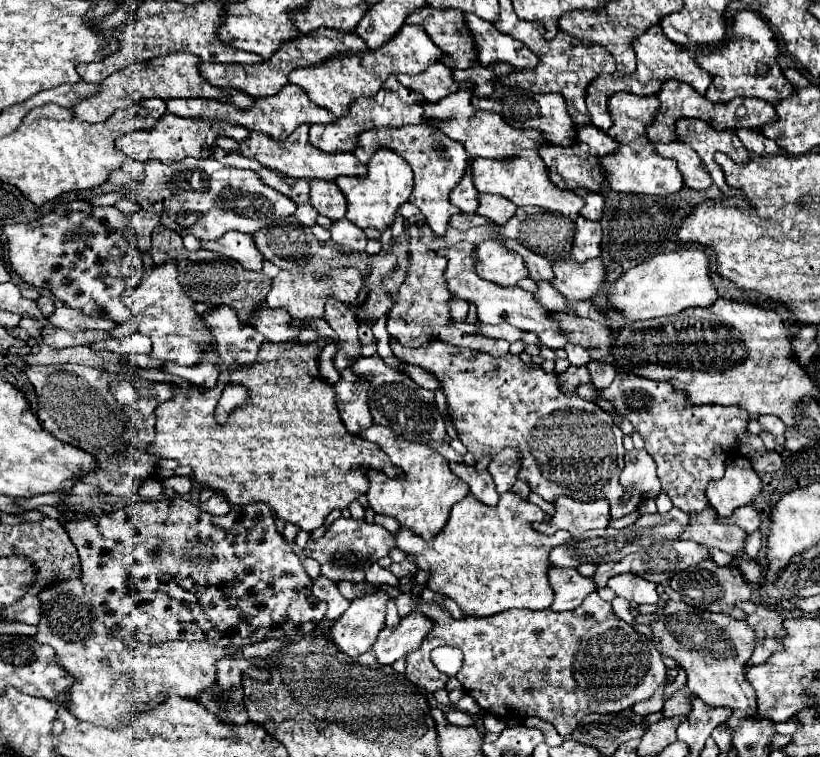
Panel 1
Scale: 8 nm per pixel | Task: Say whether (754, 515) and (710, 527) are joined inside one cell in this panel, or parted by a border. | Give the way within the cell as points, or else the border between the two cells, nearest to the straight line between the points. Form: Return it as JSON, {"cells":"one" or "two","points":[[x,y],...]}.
{"cells":"two","points":[[718,516],[718,520],[722,524],[733,524],[739,526],[741,527],[741,529],[744,529],[748,534]]}

